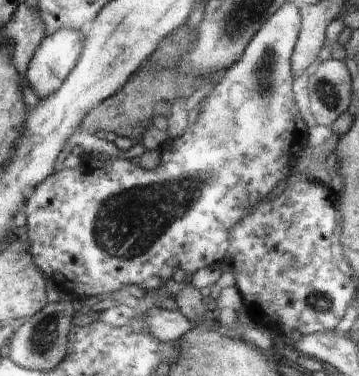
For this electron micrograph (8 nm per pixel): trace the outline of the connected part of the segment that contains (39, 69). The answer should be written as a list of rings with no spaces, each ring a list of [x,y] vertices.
[[[62,28],[54,35],[44,37],[38,49],[35,49],[34,55],[28,64],[25,77],[29,81],[29,85],[32,86],[32,91],[38,95],[40,100],[56,93],[64,83],[64,80],[69,76],[81,55],[84,36],[85,31],[79,32]]]

